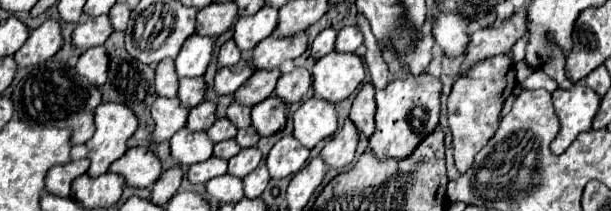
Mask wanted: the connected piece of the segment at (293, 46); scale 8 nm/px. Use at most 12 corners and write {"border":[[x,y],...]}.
{"border":[[306,34],[268,36],[248,54],[254,70],[280,68],[306,50]]}

